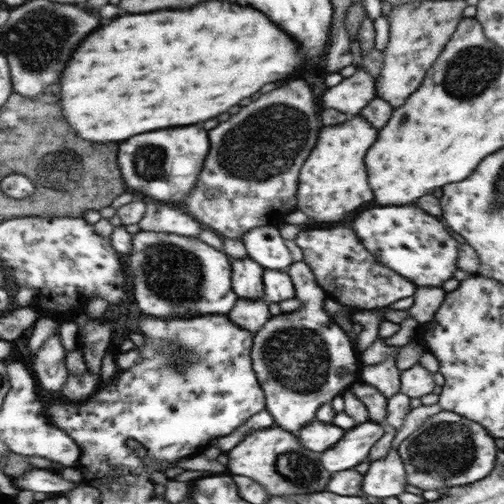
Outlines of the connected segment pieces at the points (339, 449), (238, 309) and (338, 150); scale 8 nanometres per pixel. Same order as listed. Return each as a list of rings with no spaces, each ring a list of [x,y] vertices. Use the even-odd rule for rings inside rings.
[[[365,421],[365,424],[351,428],[351,432],[341,444],[337,443],[333,448],[321,453],[325,468],[329,472],[351,470],[368,456],[371,446],[383,436],[383,431],[382,425],[373,421]]]
[[[239,297],[228,316],[241,328],[257,334],[271,320],[268,303],[268,300],[249,300]]]
[[[362,117],[351,118],[341,126],[329,126],[321,132],[319,144],[311,154],[311,160],[307,160],[307,164],[303,166],[299,178],[303,180],[303,184],[299,184],[299,211],[315,218],[317,222],[341,222],[373,200],[371,190],[365,182],[363,166],[363,156],[377,138],[377,130],[373,130],[374,126],[369,124]]]

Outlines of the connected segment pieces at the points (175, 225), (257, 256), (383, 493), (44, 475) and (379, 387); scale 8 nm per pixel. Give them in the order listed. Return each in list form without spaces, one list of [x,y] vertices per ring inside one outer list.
[[[152,201],[147,206],[146,216],[138,225],[141,231],[197,237],[205,228],[193,216],[181,212],[181,208],[175,208],[173,203]]]
[[[276,224],[254,228],[242,238],[248,256],[266,269],[287,271],[296,261]]]
[[[389,448],[383,458],[369,462],[362,484],[365,497],[379,500],[396,497],[405,490],[405,469],[395,449]]]
[[[39,468],[29,469],[31,472],[23,472],[23,474],[17,475],[11,478],[17,478],[17,482],[13,482],[14,488],[21,488],[21,490],[31,490],[32,492],[57,492],[57,494],[63,494],[77,488],[79,484],[77,482],[71,482],[71,480],[65,480],[57,474],[51,474],[47,470],[41,470]]]
[[[387,356],[387,360],[377,362],[375,366],[363,366],[363,382],[373,386],[385,398],[397,394],[400,387],[400,371],[396,365],[396,358]]]

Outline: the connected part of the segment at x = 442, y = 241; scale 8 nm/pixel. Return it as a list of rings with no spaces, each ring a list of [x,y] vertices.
[[[385,206],[369,208],[361,212],[350,226],[358,234],[359,241],[374,254],[375,260],[393,269],[399,276],[419,287],[439,287],[446,280],[454,279],[453,272],[458,268],[458,243],[451,237],[439,218],[426,214],[421,208],[411,206]]]

